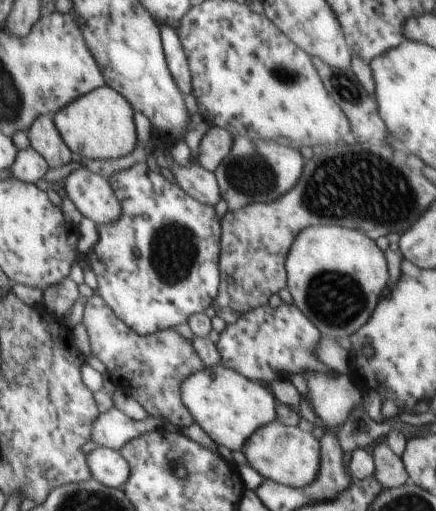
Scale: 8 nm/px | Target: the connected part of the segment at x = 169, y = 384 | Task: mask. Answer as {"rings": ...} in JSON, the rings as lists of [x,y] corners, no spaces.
{"rings":[[[96,290],[94,294],[84,301],[83,324],[86,326],[92,353],[106,366],[106,372],[110,380],[123,392],[134,398],[148,412],[148,418],[163,418],[178,429],[190,426],[194,419],[190,411],[182,401],[182,382],[192,373],[198,373],[203,369],[203,361],[195,353],[190,340],[184,339],[174,328],[161,330],[159,333],[148,336],[139,335],[132,330],[107,304],[106,300]]]}

